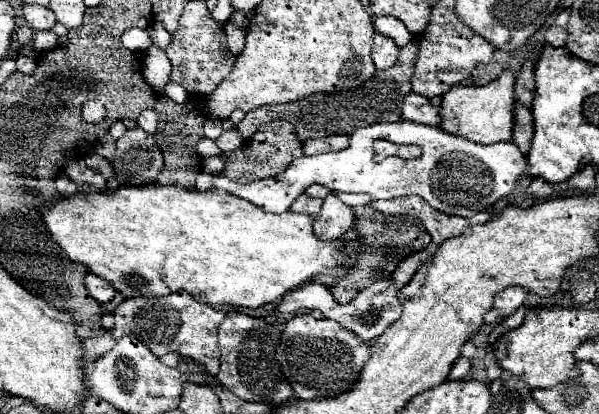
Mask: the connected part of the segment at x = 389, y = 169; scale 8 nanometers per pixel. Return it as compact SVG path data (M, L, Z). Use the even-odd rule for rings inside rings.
M378 122L366 128L356 128L350 134L350 146L340 152L328 152L318 156L300 156L296 158L282 174L254 180L250 184L236 184L224 174L214 176L214 188L224 190L232 196L238 196L264 212L282 214L292 202L304 192L310 184L324 184L330 190L342 192L366 192L374 198L398 198L406 194L422 196L432 208L470 218L476 212L490 208L502 196L508 196L520 176L526 174L526 158L514 142L496 142L496 144L476 144L464 136L454 136L440 126L424 126L416 122ZM374 140L388 140L396 144L418 144L422 146L422 156L418 160L386 158L374 162Z

